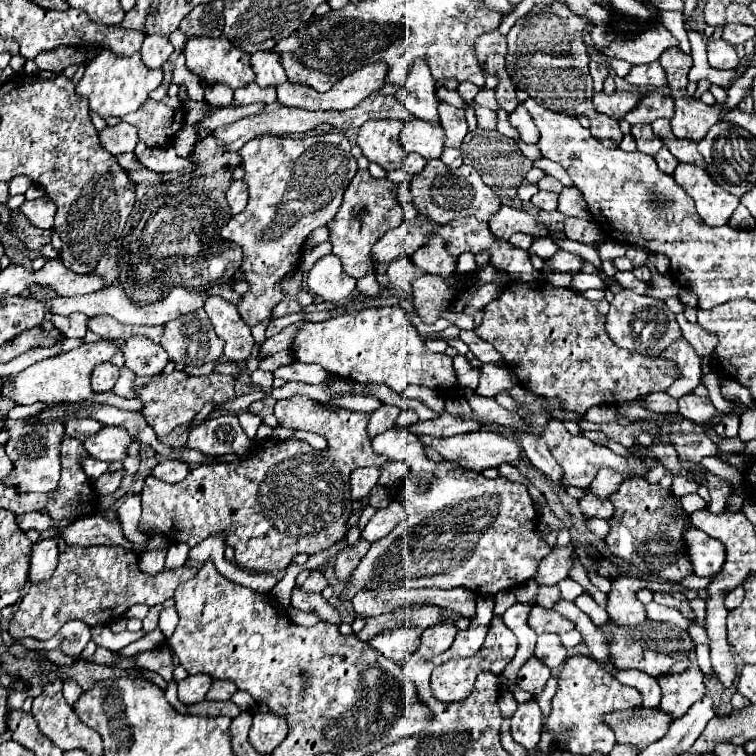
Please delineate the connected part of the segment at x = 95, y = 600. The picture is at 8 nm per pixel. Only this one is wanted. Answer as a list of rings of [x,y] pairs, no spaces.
[[[73,546],[59,556],[55,574],[47,582],[33,584],[29,594],[17,604],[17,612],[9,622],[9,634],[15,640],[25,636],[49,640],[71,620],[81,620],[87,626],[109,624],[121,618],[133,604],[153,606],[165,602],[181,582],[187,582],[195,574],[197,568],[181,566],[149,576],[139,570],[137,552],[125,550],[123,546]]]

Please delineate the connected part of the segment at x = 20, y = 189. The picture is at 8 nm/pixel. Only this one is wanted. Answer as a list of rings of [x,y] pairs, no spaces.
[[[17,176],[17,178],[13,178],[13,180],[9,182],[9,194],[11,194],[11,196],[15,196],[15,194],[25,194],[31,184],[33,184],[33,182],[31,182],[29,178]]]

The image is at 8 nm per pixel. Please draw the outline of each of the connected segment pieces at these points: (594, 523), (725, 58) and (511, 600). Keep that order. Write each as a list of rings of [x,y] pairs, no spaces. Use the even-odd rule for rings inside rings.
[[[585,518],[585,524],[589,528],[589,532],[593,532],[599,538],[605,538],[607,534],[607,520],[599,520],[599,518]]]
[[[713,36],[709,38],[707,54],[709,54],[709,64],[713,68],[729,70],[729,68],[737,68],[737,64],[739,64],[739,56],[737,56],[735,48],[729,42],[723,42],[721,38],[719,40],[715,40]]]
[[[505,590],[505,592],[499,592],[495,596],[495,608],[493,608],[493,616],[501,616],[509,606],[513,606],[517,600],[515,600],[515,594],[513,590]]]

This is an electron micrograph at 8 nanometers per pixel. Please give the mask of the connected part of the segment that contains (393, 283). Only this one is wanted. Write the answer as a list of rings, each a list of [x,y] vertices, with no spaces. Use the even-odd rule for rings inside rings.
[[[403,256],[403,258],[397,258],[395,262],[389,264],[385,276],[389,278],[389,290],[395,290],[395,292],[401,292],[401,294],[411,294],[411,284],[415,278],[423,276],[425,272],[423,270],[415,270],[413,262],[409,256]]]

